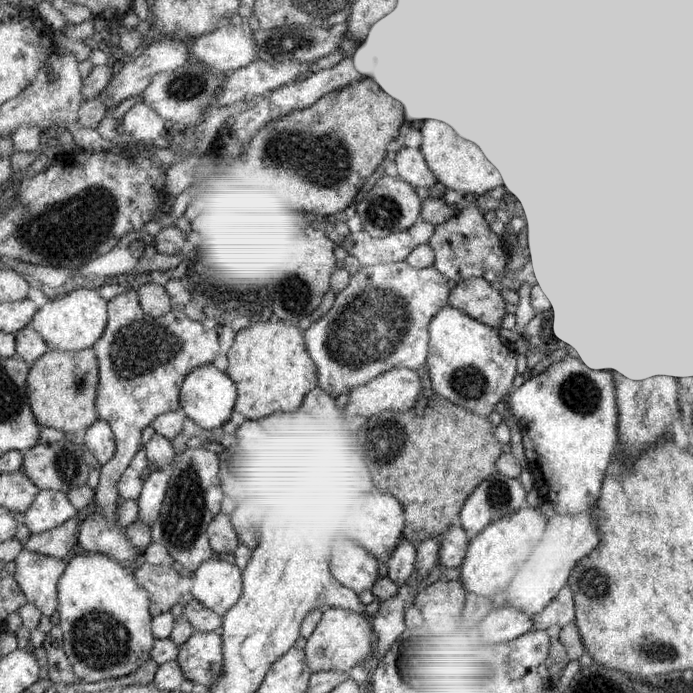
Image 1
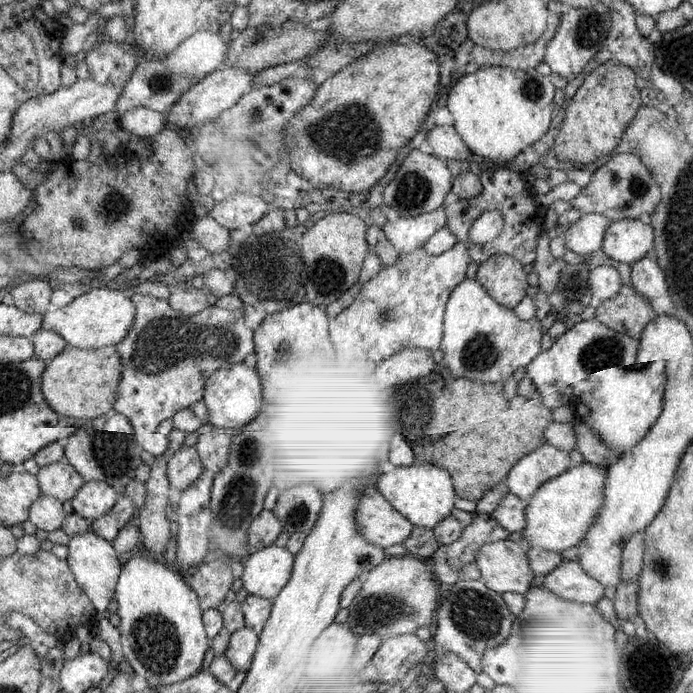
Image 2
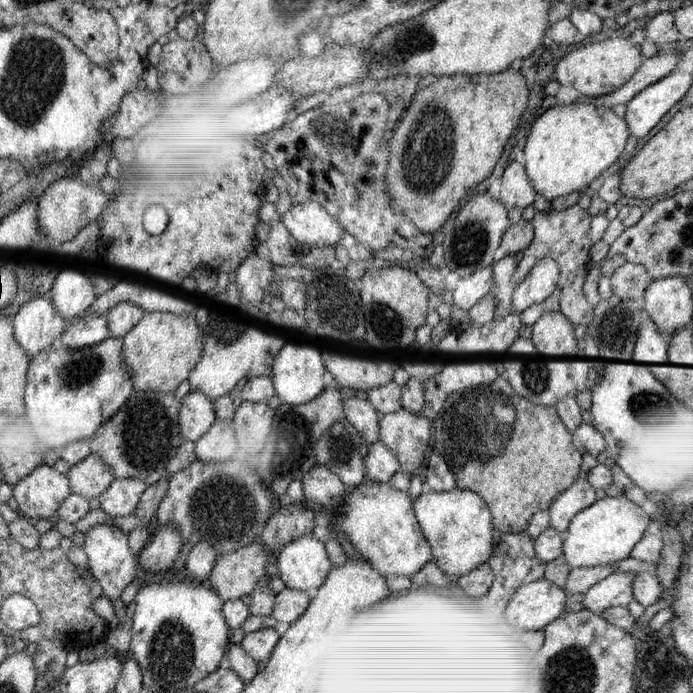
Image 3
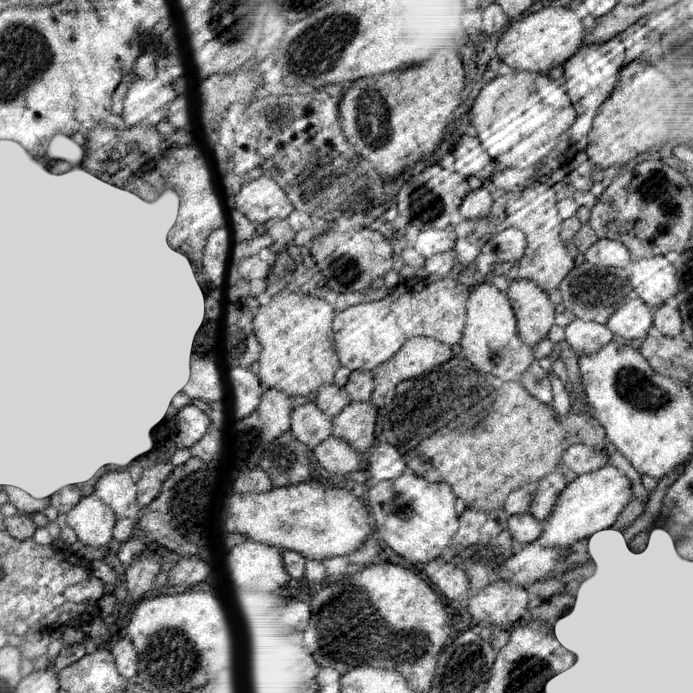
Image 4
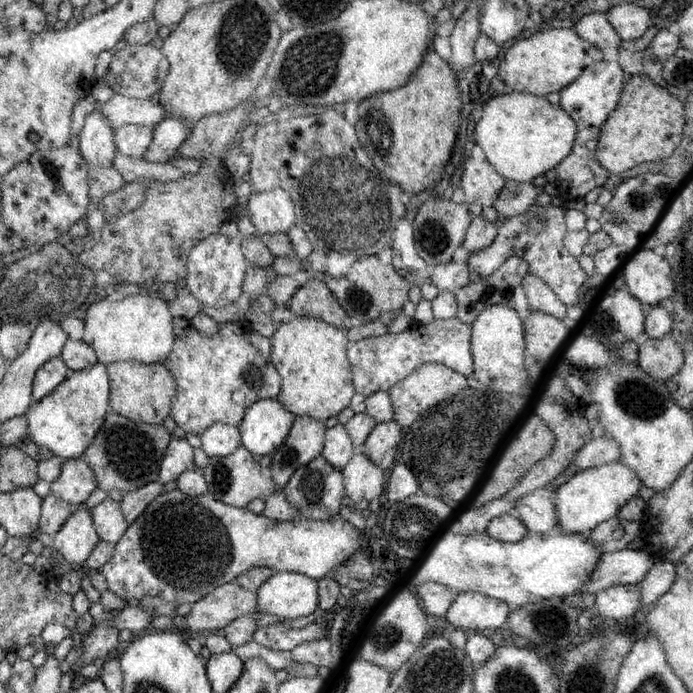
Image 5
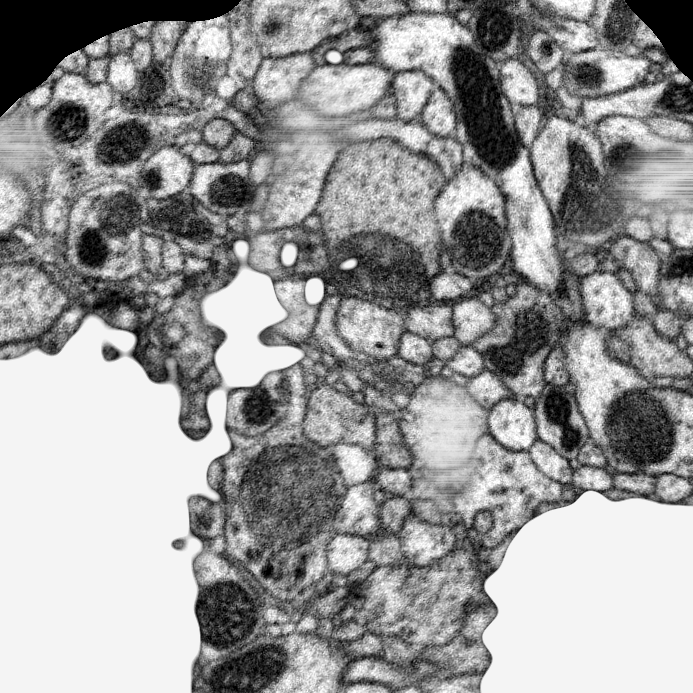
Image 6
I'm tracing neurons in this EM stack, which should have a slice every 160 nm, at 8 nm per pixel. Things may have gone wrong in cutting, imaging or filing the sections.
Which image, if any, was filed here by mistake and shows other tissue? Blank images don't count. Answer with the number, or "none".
none

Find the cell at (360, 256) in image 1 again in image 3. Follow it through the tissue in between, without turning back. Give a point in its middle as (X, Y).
(466, 293)

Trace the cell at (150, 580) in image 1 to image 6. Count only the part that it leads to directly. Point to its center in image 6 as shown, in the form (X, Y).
(649, 353)

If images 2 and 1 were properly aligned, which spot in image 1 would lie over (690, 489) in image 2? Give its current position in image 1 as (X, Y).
(637, 524)

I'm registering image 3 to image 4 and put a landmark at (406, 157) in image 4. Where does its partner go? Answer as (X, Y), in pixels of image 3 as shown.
(456, 189)

